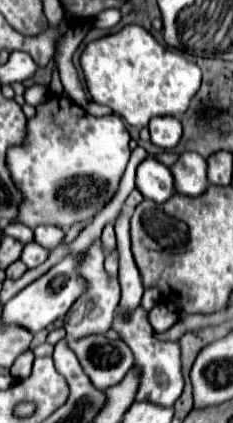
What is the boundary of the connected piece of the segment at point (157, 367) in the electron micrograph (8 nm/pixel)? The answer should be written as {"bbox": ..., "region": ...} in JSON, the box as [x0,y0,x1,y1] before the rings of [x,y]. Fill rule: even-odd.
{"bbox":[112,306,184,406],"region":[[[138,306],[134,312],[118,310],[114,316],[112,328],[118,332],[118,336],[128,344],[128,348],[134,354],[134,366],[138,368],[138,394],[136,400],[148,400],[162,406],[172,406],[184,388],[182,378],[182,358],[180,358],[180,344],[170,340],[158,340],[154,328],[148,322],[148,312]]]}

